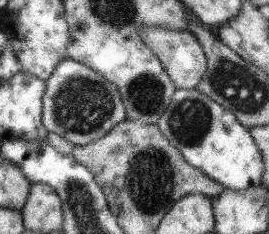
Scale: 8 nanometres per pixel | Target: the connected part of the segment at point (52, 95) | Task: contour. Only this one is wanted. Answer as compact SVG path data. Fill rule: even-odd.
M70 58L62 59L45 83L42 125L75 146L90 144L106 136L116 124L126 121L126 109L119 88L85 64Z

